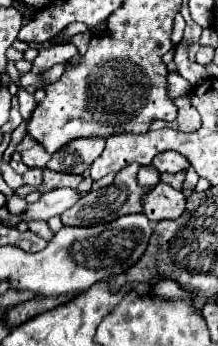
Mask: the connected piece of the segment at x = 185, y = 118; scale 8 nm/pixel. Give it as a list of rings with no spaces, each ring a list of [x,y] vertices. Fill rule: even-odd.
[[[189,94],[187,96],[179,96],[175,98],[175,104],[179,108],[179,114],[173,122],[155,122],[151,124],[151,130],[157,130],[157,128],[165,128],[165,126],[171,126],[175,130],[183,130],[183,132],[193,132],[199,128],[199,114],[193,106],[189,106]]]

